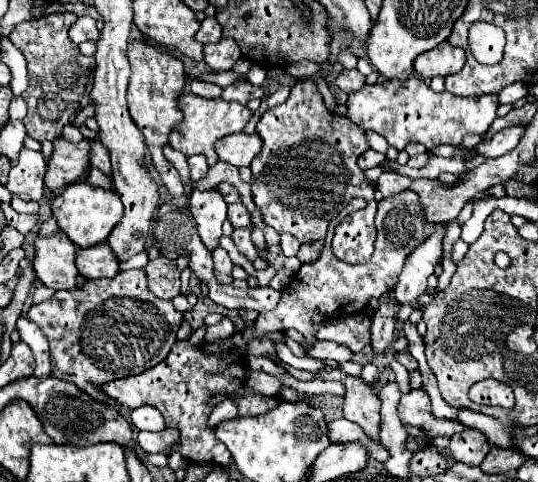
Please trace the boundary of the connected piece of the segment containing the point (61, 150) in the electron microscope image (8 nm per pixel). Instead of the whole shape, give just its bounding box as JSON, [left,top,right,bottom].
[45,137,89,193]

